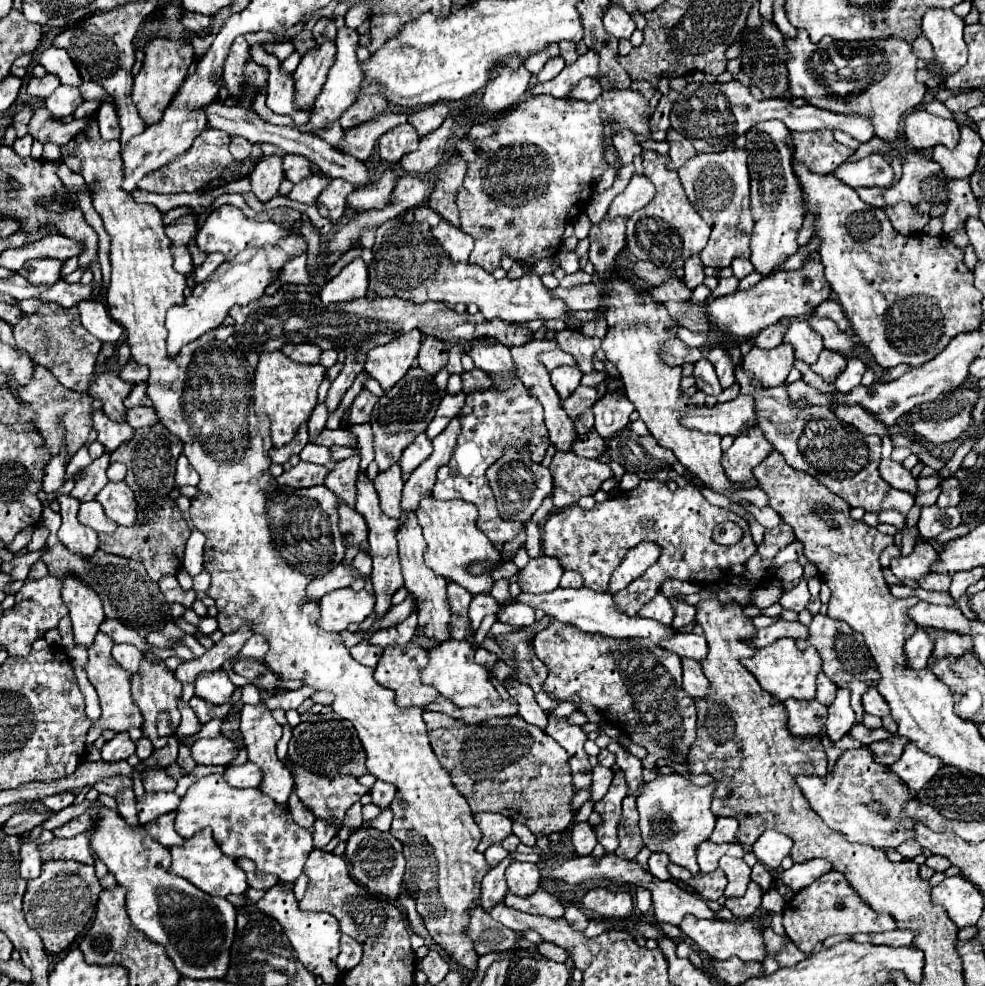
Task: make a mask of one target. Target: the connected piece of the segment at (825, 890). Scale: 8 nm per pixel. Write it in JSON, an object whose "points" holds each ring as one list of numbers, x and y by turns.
{"points":[[838,871,824,873,814,881,808,889,798,891,784,907,784,929,790,941,800,949,810,953,818,941,824,941,830,935,836,933,880,933,880,931,892,931,896,929,894,919,888,913,876,913,870,907,866,907,856,893,850,889,846,877]]}

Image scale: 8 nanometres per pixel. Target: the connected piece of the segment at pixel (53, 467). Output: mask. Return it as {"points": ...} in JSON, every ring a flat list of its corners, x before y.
{"points":[[62,447,62,453,58,453,58,457,52,457,50,463,44,469,44,493,54,493,58,489,62,489,64,481,66,481,66,453]]}

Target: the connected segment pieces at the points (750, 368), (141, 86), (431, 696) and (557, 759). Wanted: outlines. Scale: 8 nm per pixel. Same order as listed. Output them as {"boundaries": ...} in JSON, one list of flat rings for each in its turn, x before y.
{"boundaries":[[[782,343,774,349,752,347,742,361,742,369,752,373,762,387,782,385,794,367,794,347]],[[156,39,150,41,150,45,144,47,144,63,140,73,134,77,134,87,132,87,132,101,138,109,138,115,146,125,154,125,162,119,162,113,166,105,172,101,174,93,186,79,188,67,192,65,194,59,194,49,190,43,182,41,170,41,170,39]],[[410,641,406,647,386,647,384,655,380,657,376,671,374,671,374,679,386,687,392,689,396,693,396,703,400,707,428,707,432,701,436,701,440,697,440,693,434,687,422,685,420,681,420,671,426,667,428,661,428,647,422,647,418,641]],[[424,711,424,721,430,733,430,745,438,755,444,769,450,771,452,783,468,801,472,813,498,811,506,813,512,821,520,821,530,827,536,837,548,837,552,833,562,833,574,819,572,797,574,785,570,781,570,765,566,751,542,729,528,725,520,715,514,717,494,717,482,723,464,723,454,717,446,717,438,711]]]}

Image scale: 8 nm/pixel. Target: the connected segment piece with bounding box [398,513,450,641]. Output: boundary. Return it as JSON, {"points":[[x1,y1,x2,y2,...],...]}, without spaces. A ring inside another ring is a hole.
{"points":[[410,513,408,521,400,525,398,529,398,547,400,547,400,561,402,561,402,575,404,575,404,587,414,593,416,605,418,605,418,623,424,627,424,633,428,639,446,641,450,639,448,621,450,621,450,607,446,599,446,579,434,575,434,571,424,563,426,553,426,541,422,537,422,529,416,521,416,515]]}

